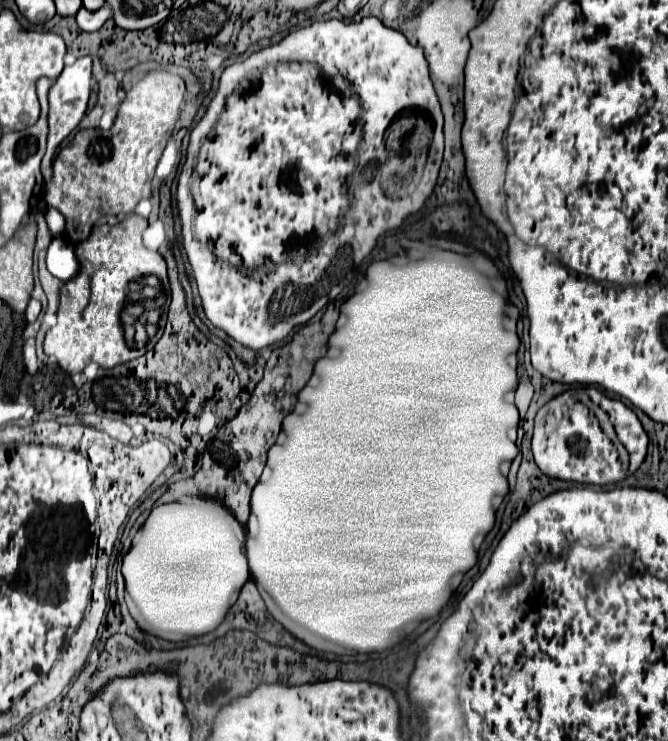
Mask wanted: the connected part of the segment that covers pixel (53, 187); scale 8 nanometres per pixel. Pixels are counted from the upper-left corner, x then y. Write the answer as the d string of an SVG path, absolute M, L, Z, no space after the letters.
M165 70L149 72L127 92L109 130L79 130L71 144L61 148L53 164L53 176L45 182L45 202L65 216L61 238L67 244L83 242L103 214L129 214L139 200L151 196L155 166L173 132L183 94L185 82L181 76Z

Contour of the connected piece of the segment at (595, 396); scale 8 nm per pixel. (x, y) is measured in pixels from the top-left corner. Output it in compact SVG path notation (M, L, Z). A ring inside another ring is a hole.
M579 388L567 390L555 400L547 402L535 416L535 432L531 440L531 450L541 472L551 478L595 486L617 484L627 476L633 476L647 456L647 446L649 438L637 414L621 400L607 398L595 388L585 388L581 390L581 394ZM589 402L593 402L609 416L617 440L611 440L603 432L601 422L591 410Z

